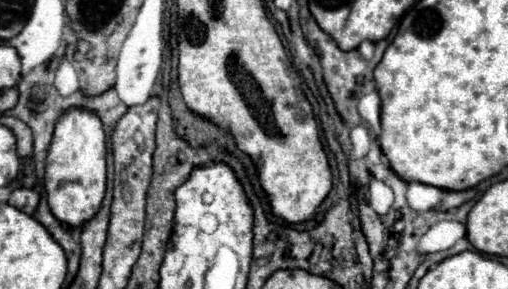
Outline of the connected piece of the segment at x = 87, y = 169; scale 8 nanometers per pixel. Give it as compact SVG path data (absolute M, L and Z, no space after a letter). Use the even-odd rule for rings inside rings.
M71 108L63 112L55 126L45 168L47 202L53 216L61 224L69 228L81 228L83 222L93 218L95 210L99 210L99 202L103 202L105 194L105 154L107 148L101 120L83 108Z

